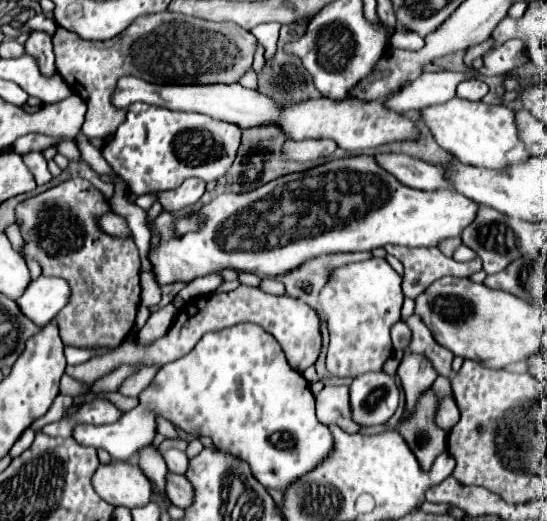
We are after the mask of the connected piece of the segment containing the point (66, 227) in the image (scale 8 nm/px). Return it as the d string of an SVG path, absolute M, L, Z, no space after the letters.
M74 177L40 195L16 205L16 225L24 239L22 257L34 259L42 267L42 275L62 277L70 285L70 301L58 313L58 329L64 345L82 349L114 349L134 327L136 305L140 303L140 257L132 237L108 235L98 227L98 219L112 211L106 197L86 179Z

